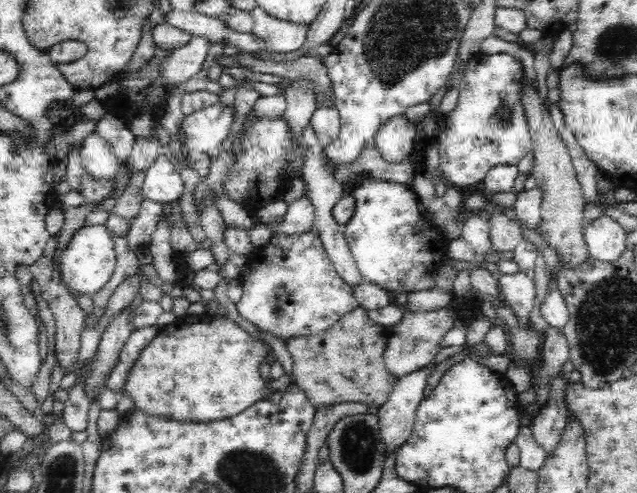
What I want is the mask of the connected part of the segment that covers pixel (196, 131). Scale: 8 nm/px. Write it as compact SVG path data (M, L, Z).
M220 103L189 114L182 122L185 147L197 153L203 152L210 159L216 157L232 122L233 106Z

